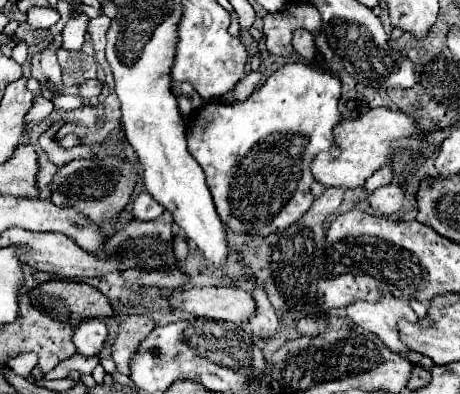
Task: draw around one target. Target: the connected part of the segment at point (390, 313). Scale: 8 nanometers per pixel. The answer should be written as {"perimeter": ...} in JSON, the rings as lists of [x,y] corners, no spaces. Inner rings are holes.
{"perimeter":[[[384,296],[384,300],[380,300],[378,304],[372,304],[372,302],[350,304],[346,308],[346,314],[354,324],[374,332],[394,352],[398,354],[410,352],[410,348],[400,340],[400,332],[398,332],[400,320],[418,322],[418,316],[412,312],[408,302],[388,300],[388,296]]]}

